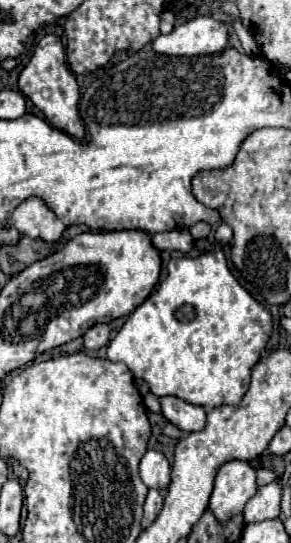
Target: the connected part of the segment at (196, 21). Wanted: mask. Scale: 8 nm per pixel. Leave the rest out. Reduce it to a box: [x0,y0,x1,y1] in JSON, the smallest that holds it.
[152,16,228,56]

